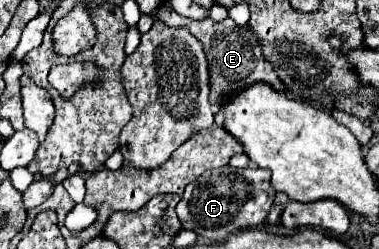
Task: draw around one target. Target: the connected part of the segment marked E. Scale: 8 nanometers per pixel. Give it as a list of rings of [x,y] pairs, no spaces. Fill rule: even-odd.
[[[184,18],[182,26],[188,28],[204,44],[204,52],[206,52],[208,68],[210,68],[210,104],[220,106],[220,104],[224,104],[224,100],[230,100],[230,96],[234,96],[234,92],[240,92],[256,82],[270,84],[278,92],[284,90],[272,64],[268,60],[264,60],[256,34],[248,26],[236,26],[236,22],[232,18],[226,18],[220,22],[214,22],[210,18],[194,22],[194,20]]]

